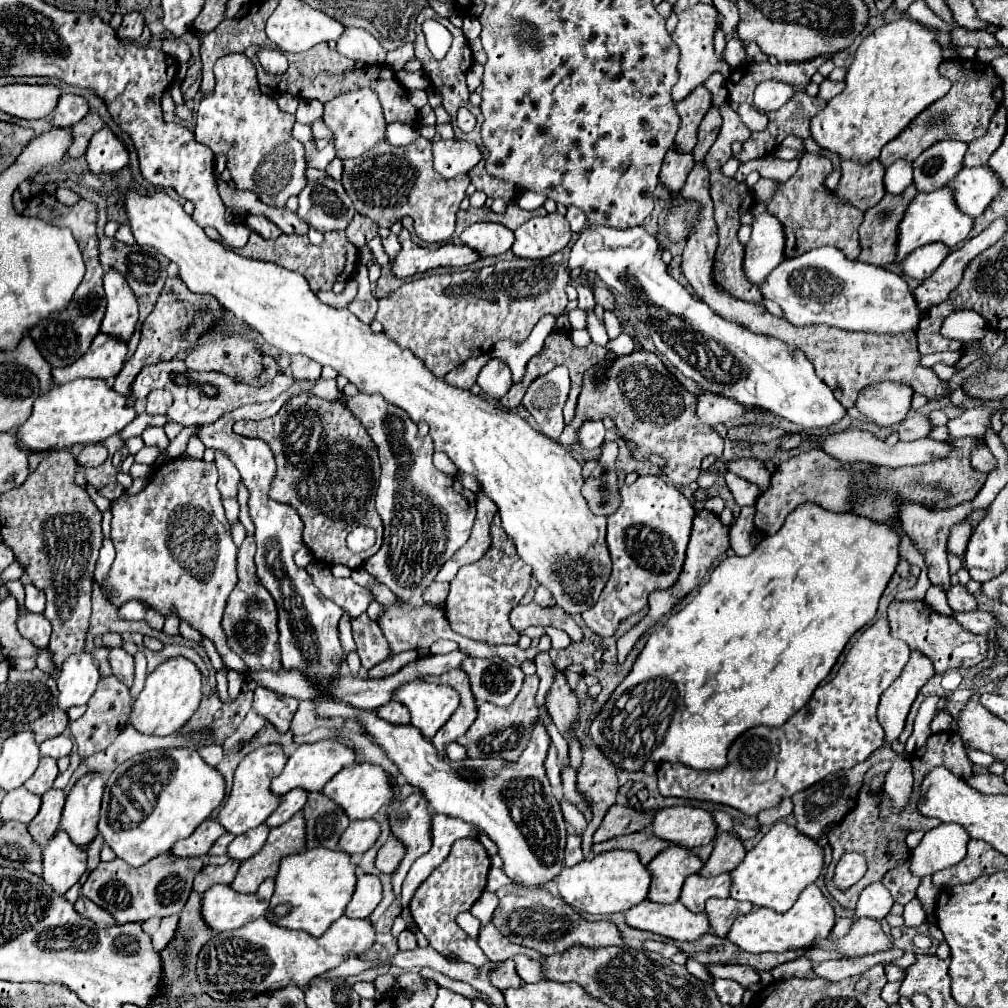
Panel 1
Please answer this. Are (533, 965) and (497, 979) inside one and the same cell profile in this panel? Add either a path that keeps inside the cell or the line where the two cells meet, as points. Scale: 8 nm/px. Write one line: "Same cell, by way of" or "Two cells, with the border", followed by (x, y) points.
Two cells, with the border (513, 959), (513, 964), (515, 964), (517, 976), (520, 976), (523, 982)

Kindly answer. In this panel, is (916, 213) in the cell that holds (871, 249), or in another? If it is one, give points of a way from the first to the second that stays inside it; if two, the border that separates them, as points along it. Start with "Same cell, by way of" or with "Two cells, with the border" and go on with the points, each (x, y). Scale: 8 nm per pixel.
Two cells, with the border (896, 260), (897, 226), (900, 225), (901, 218), (904, 216), (904, 211), (908, 208), (909, 202), (912, 202), (912, 199), (917, 194)

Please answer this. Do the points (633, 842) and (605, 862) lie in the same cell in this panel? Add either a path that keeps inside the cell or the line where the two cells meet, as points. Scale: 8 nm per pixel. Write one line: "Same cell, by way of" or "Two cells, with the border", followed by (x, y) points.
Two cells, with the border (592, 855), (596, 856), (600, 853), (615, 850), (633, 851), (637, 853), (641, 864), (646, 866)

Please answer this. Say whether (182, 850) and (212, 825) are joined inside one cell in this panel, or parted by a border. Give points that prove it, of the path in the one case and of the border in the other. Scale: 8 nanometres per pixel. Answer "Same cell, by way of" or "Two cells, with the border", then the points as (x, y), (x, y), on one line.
Same cell, by way of (183, 851), (202, 845)

